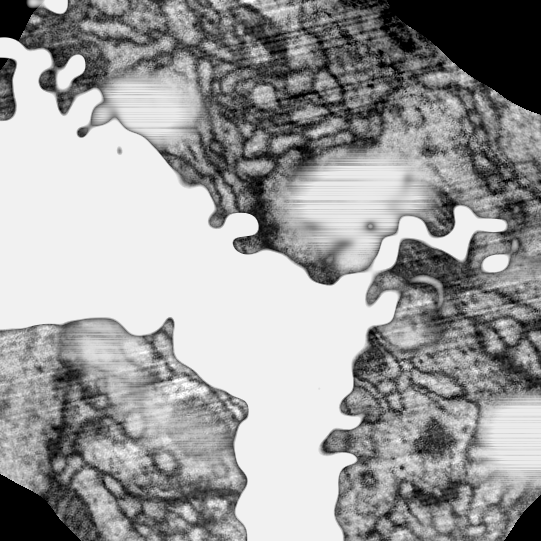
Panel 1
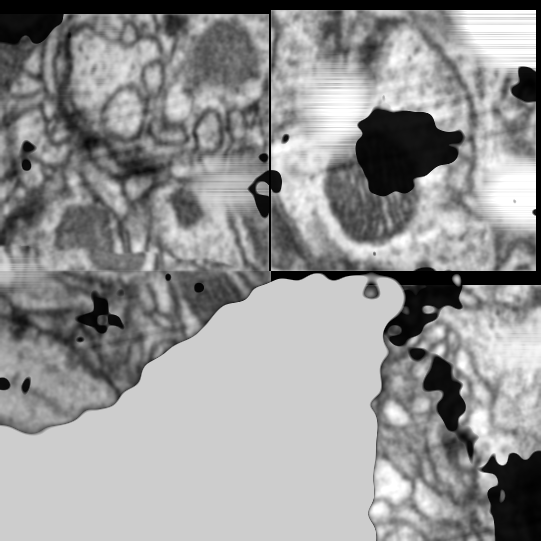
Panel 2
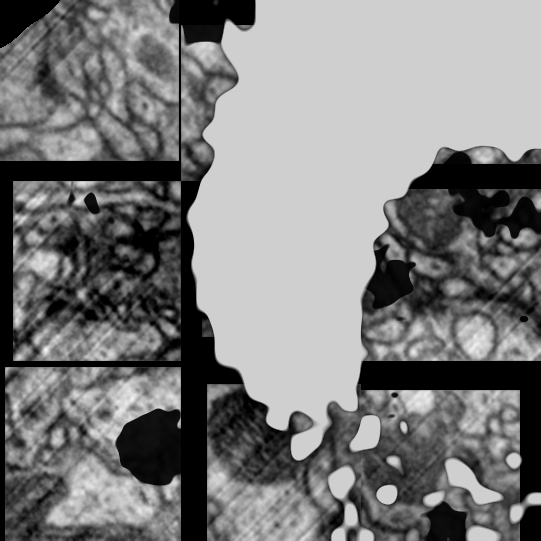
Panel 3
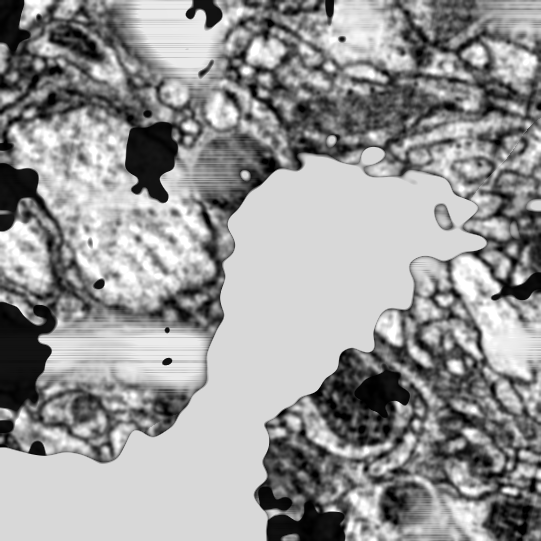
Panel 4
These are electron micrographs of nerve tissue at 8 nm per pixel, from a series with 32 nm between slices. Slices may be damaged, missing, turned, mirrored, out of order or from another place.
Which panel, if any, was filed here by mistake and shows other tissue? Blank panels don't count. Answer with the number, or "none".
4

